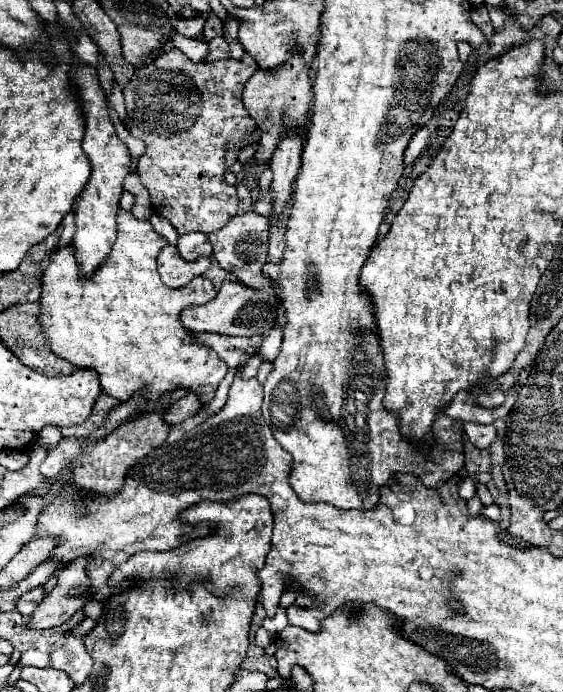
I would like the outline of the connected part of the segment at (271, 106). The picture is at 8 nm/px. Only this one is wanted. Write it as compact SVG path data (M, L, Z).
M298 49L292 51L290 59L286 63L282 63L280 67L274 69L258 69L246 83L244 87L244 107L248 109L248 113L254 117L254 121L258 123L258 127L262 129L262 137L260 137L260 147L254 153L254 157L244 165L244 185L248 189L256 189L258 187L258 179L252 175L252 171L256 167L260 167L262 163L270 161L276 145L280 143L280 135L284 133L284 127L306 127L308 121L308 113L310 113L310 105L312 105L312 67L304 61L304 55L300 55Z

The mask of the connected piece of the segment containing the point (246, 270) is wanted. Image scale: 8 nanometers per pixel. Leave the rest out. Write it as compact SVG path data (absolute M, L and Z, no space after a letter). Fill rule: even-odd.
M256 211L244 213L240 217L232 217L220 231L214 231L208 235L214 247L214 257L218 263L232 271L244 285L252 289L272 289L272 283L268 277L262 275L262 265L268 259L268 219L258 215Z

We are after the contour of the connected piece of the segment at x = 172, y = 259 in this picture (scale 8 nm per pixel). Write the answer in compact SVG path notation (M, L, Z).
M176 245L164 247L158 255L158 273L168 287L184 287L210 266L210 259L188 262L182 259Z

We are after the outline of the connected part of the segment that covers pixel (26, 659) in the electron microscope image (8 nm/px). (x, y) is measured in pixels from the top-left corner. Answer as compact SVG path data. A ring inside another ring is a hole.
M28 649L22 653L22 657L18 661L18 667L22 667L22 665L34 665L34 667L46 669L46 667L50 667L50 655L42 653L38 649Z

